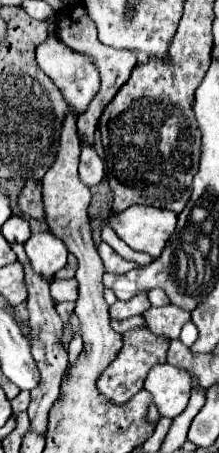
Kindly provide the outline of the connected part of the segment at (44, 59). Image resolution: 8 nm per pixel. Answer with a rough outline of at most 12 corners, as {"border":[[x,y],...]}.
{"border":[[50,35],[36,49],[40,69],[70,109],[84,113],[100,89],[88,55]]}

